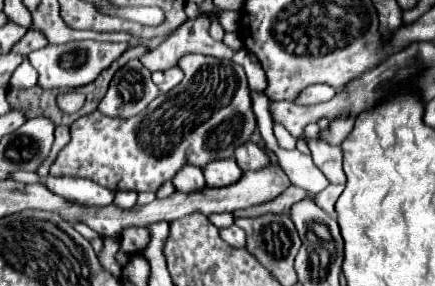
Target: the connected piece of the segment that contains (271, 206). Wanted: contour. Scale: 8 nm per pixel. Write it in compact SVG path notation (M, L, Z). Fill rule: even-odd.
M289 186L281 196L277 196L277 200L269 200L265 204L257 204L253 208L245 208L245 210L239 210L239 216L261 216L261 214L283 214L287 212L295 202L307 198L307 192L303 188L295 188L295 186Z

